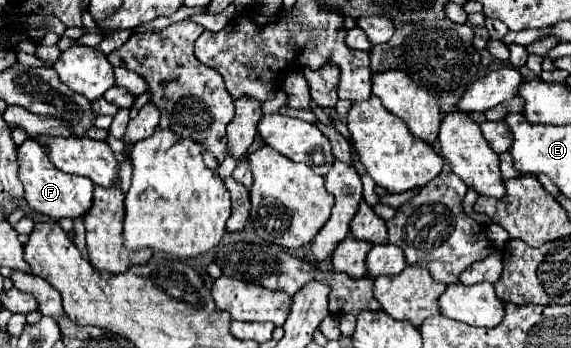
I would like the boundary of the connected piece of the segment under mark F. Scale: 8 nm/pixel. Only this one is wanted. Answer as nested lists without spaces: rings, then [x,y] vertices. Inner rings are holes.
[[[25,139],[17,147],[17,163],[19,163],[19,179],[25,189],[25,201],[31,209],[37,213],[49,215],[53,219],[69,217],[75,219],[79,215],[85,215],[85,211],[91,207],[93,201],[93,181],[79,177],[79,175],[69,175],[53,167],[53,161],[49,159],[47,147],[41,145],[35,139]]]

